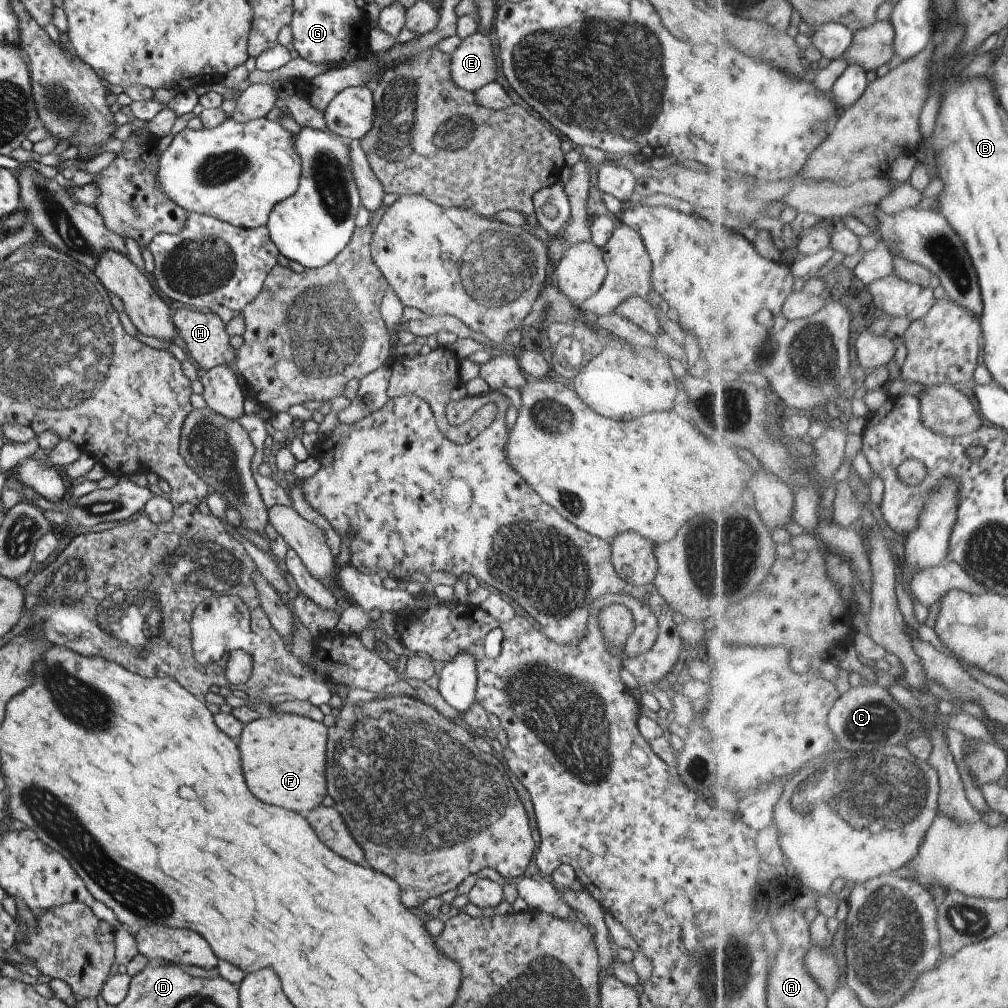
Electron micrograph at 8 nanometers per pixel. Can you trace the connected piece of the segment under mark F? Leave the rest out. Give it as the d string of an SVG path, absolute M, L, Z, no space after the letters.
M279 712L244 724L235 743L245 784L255 798L295 810L301 816L321 804L326 795L325 753L329 744L329 730L324 724Z

